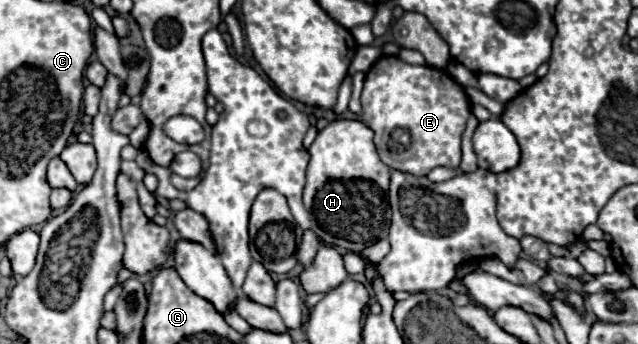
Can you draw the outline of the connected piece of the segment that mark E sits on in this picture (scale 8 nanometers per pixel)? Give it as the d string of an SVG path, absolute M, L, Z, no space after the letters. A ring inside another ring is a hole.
M384 55L380 57L364 79L362 89L362 115L364 121L374 131L374 145L380 159L390 167L402 173L428 175L434 167L458 167L460 165L460 137L470 115L470 99L464 93L464 87L448 75L444 69L434 67L416 67L404 63L400 57Z

